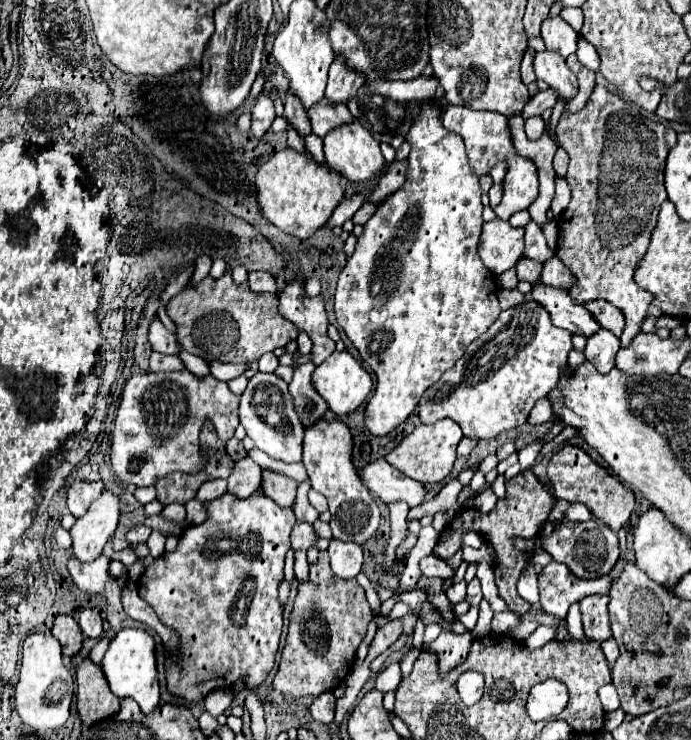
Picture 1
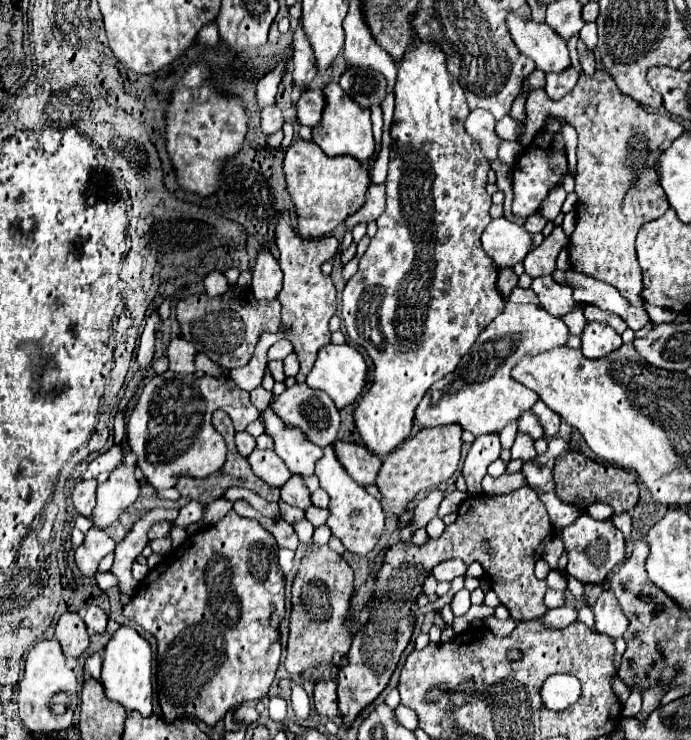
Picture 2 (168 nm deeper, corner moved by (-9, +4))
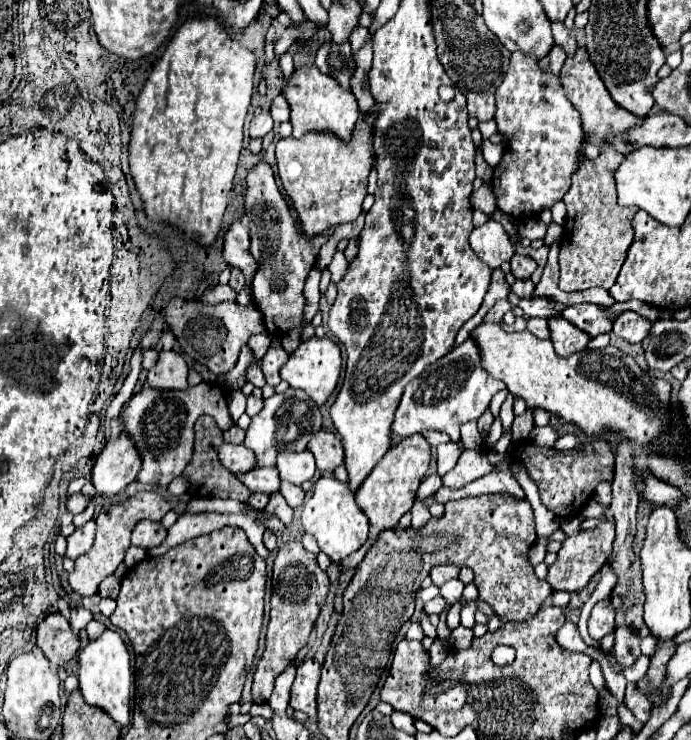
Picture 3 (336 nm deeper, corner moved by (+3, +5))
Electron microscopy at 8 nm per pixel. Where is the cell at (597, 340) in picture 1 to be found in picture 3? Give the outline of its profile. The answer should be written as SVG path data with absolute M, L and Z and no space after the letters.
M562 316L550 318L548 320L548 330L550 330L550 340L554 344L554 350L560 356L570 356L574 352L580 352L590 342L588 334L580 332L576 326L572 326Z

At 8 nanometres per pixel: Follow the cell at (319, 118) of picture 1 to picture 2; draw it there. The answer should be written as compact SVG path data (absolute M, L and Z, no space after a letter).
M316 89L316 91L308 91L300 97L298 101L298 121L300 125L308 125L308 127L314 127L320 123L322 119L322 113L324 113L324 93L322 89Z

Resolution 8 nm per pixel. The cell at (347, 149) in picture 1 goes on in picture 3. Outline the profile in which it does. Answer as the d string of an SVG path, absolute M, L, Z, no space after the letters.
M304 64L302 68L296 68L290 78L284 80L282 96L288 100L288 106L292 110L290 124L292 124L292 138L300 138L306 132L318 132L318 130L330 130L340 140L350 140L354 124L360 116L358 102L350 90L342 90L340 84L334 82L334 78L328 78L326 74L320 74L314 64Z

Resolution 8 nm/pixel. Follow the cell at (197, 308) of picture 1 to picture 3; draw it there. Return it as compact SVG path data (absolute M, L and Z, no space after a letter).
M174 298L166 306L166 322L174 336L178 338L186 356L194 362L204 364L212 374L226 374L236 366L242 346L252 334L264 330L264 318L260 310L252 306L240 306L238 302L220 302L220 304L202 304L198 300L180 300Z

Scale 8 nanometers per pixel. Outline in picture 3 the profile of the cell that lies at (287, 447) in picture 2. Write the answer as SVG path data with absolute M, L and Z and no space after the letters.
M308 450L292 452L292 454L288 454L288 452L278 454L276 468L278 468L282 480L288 480L288 482L292 482L296 486L300 486L306 480L312 480L312 476L316 472L314 458L312 458L312 454Z

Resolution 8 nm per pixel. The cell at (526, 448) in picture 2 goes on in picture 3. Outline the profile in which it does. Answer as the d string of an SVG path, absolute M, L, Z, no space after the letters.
M508 396L500 408L500 418L502 418L502 424L504 424L504 430L508 430L512 426L512 420L514 420L514 412L512 412L512 406L514 406L514 398Z

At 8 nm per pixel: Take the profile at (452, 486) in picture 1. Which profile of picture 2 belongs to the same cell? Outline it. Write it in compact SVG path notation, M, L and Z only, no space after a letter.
M480 435L468 451L468 457L462 467L462 475L468 485L468 497L482 495L480 481L486 475L486 467L500 457L498 435Z

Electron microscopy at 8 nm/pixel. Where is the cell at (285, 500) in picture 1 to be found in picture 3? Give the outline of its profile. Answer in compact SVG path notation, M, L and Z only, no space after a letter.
M222 444L218 450L220 464L224 464L230 472L248 472L254 468L254 454L252 450L244 448L242 444Z

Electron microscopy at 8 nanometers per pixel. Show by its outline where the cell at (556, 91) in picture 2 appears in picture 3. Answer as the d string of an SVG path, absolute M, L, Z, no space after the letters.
M554 44L554 46L552 46L552 50L548 52L548 56L544 56L544 58L540 60L540 68L550 70L550 72L554 72L554 74L560 74L560 68L562 68L564 60L566 60L564 50L562 50L560 46L556 46L556 44Z

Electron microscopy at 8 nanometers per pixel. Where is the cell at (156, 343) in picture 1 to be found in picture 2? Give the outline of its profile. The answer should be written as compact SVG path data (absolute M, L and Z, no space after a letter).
M184 337L170 339L170 345L168 345L170 371L174 371L174 373L194 373L194 355L196 355L194 345L188 343Z

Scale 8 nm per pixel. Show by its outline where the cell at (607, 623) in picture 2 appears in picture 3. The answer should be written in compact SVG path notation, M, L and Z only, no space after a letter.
M600 600L590 614L588 620L588 634L590 638L604 638L606 634L614 632L614 606L610 600Z

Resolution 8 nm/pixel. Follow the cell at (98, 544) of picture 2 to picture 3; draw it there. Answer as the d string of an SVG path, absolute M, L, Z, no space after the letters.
M94 520L82 524L80 528L76 528L66 540L68 540L68 550L66 550L66 556L68 558L78 558L82 556L84 552L88 552L92 548L92 542L94 542L94 530L96 530L96 524Z

